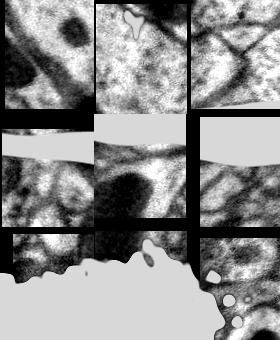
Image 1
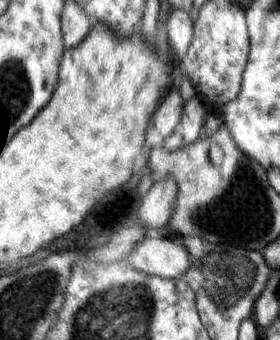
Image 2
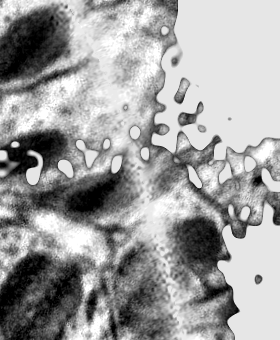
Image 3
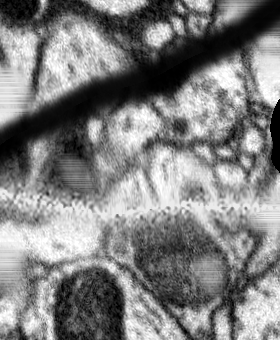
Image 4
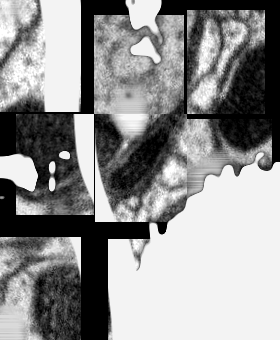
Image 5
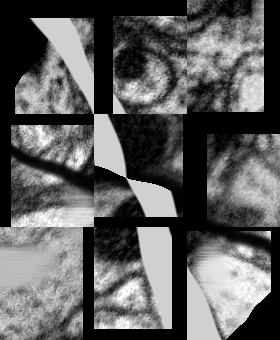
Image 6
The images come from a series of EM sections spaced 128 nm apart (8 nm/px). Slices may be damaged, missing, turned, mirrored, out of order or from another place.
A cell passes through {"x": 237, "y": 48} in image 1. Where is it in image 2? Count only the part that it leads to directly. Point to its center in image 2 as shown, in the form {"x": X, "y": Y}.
{"x": 75, "y": 26}

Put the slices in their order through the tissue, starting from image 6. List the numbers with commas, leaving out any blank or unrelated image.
6, 5, 4, 3, 2, 1

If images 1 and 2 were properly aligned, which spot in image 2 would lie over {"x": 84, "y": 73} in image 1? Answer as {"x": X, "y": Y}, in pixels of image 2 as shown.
{"x": 67, "y": 218}

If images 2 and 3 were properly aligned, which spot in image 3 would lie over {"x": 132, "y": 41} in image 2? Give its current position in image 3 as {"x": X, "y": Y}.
{"x": 155, "y": 34}

